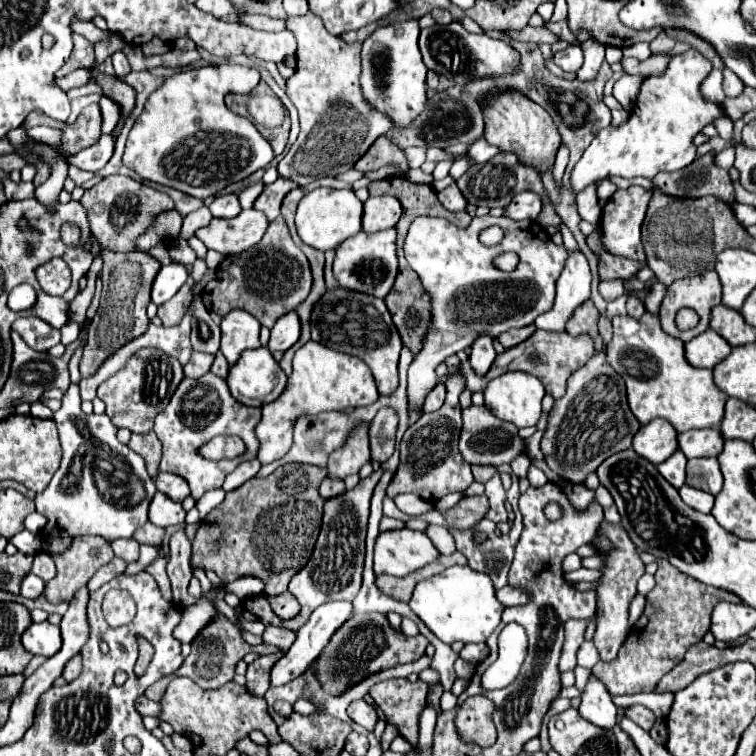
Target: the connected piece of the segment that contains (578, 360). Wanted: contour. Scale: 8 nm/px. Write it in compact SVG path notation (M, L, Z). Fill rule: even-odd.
M538 329L528 341L524 341L524 343L512 347L512 349L506 349L502 355L498 355L486 375L476 375L468 361L462 363L458 367L458 371L464 377L466 389L472 391L472 393L474 391L482 391L494 377L498 377L502 373L524 371L524 373L536 375L542 381L546 393L550 393L554 399L558 399L558 397L562 397L566 393L566 379L576 369L580 369L592 355L594 355L594 345L592 345L590 337L570 337L568 333L544 333L544 331Z

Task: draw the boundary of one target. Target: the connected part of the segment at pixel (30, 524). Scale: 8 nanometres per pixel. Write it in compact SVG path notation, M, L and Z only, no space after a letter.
M32 513L32 515L28 515L24 520L24 526L30 532L38 533L43 529L46 522L47 519L44 515L40 515L40 513Z

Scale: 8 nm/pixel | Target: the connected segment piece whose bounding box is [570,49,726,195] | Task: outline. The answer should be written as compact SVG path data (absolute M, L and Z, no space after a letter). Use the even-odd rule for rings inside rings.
M688 49L686 53L672 57L664 75L646 77L630 117L618 127L604 127L584 151L584 157L574 165L570 191L578 195L588 185L612 175L626 179L652 179L660 171L680 171L690 165L694 161L694 135L698 135L716 117L726 115L720 105L706 101L700 93L700 85L710 71L712 63L696 49Z

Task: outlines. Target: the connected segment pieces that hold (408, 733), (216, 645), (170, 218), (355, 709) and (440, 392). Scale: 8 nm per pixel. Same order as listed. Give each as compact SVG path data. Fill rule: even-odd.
M388 679L372 687L370 697L384 711L388 723L394 723L402 737L414 745L418 741L416 721L426 705L428 685L424 681L410 683L408 679Z
M218 615L212 625L208 625L208 629L202 631L202 635L198 637L198 641L192 641L192 653L184 659L182 667L178 669L178 673L172 673L170 679L160 679L156 681L154 685L150 685L144 695L148 699L154 699L158 701L162 695L164 695L164 689L168 687L168 683L178 675L178 677L192 677L192 681L202 687L202 689L218 689L226 683L230 683L234 679L234 669L236 669L236 663L246 655L250 653L254 647L248 645L244 639L242 639L242 633L238 627L234 627L224 615ZM212 659L212 661L210 661ZM220 659L220 661L218 661Z
M166 211L160 213L154 221L154 225L140 237L138 241L138 249L140 251L148 251L152 245L156 245L156 241L160 239L176 239L182 227L182 217L178 211Z
M352 701L350 707L348 707L348 717L366 727L368 731L374 731L376 723L378 723L378 715L376 715L376 709L372 705L368 705L366 701Z
M436 385L436 387L430 391L428 399L426 399L426 413L438 411L438 409L442 407L442 403L444 403L444 397L446 397L446 387L444 387L444 385Z

